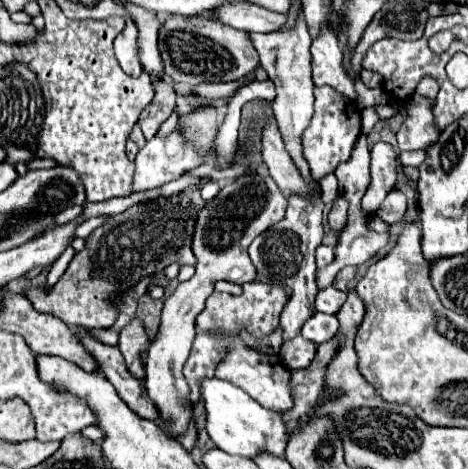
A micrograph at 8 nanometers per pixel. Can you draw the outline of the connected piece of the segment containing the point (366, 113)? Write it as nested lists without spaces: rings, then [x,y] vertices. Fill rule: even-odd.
[[[364,108],[364,110],[362,110],[362,134],[368,136],[370,130],[374,128],[374,124],[376,124],[378,120],[380,120],[380,118],[378,118],[378,114],[374,112],[374,108]]]

